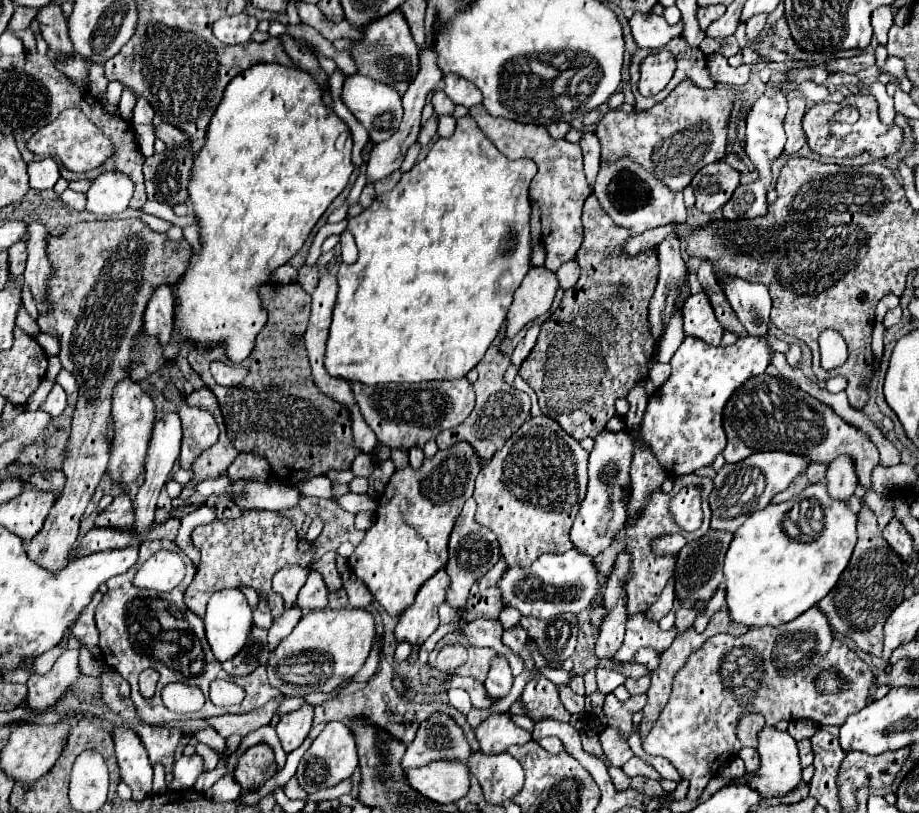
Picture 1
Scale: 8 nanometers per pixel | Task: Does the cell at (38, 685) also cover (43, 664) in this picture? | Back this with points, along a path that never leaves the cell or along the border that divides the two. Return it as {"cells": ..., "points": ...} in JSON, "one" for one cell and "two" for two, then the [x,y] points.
{"cells":"two","points":[[34,673],[38,675],[47,674],[57,661],[57,658],[66,649]]}

